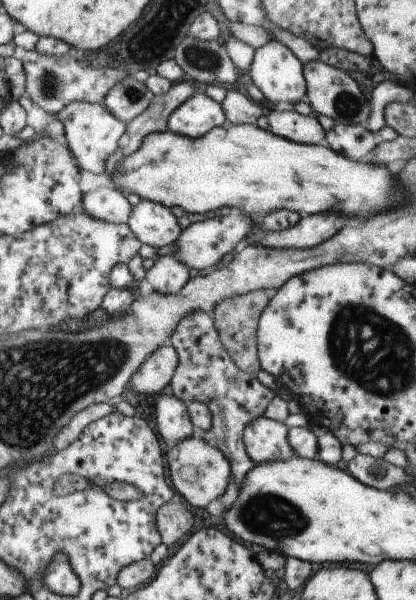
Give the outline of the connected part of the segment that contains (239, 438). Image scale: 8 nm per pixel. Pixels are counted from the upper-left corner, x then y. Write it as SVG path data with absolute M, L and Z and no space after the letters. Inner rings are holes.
M207 312L187 314L175 328L168 343L176 349L178 355L178 364L168 391L175 394L184 402L199 402L210 407L212 413L212 443L215 444L230 461L232 476L237 480L240 490L240 485L245 475L247 475L255 465L254 461L249 457L244 444L245 428L248 423L264 416L266 407L276 396L276 393L264 384L261 384L257 376L249 375L237 367L231 355L228 354L227 348L222 344L212 315L209 315Z

